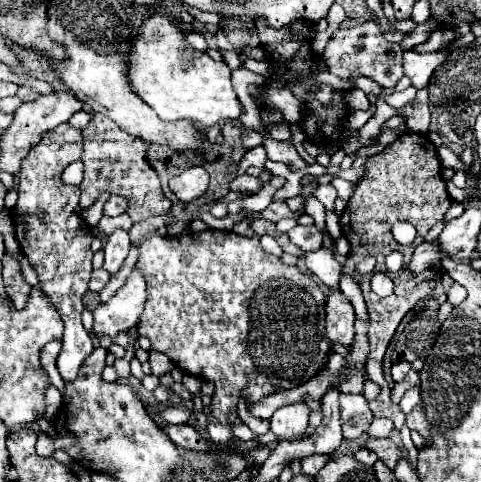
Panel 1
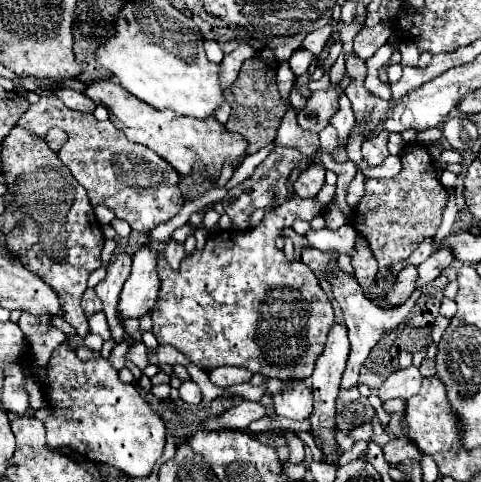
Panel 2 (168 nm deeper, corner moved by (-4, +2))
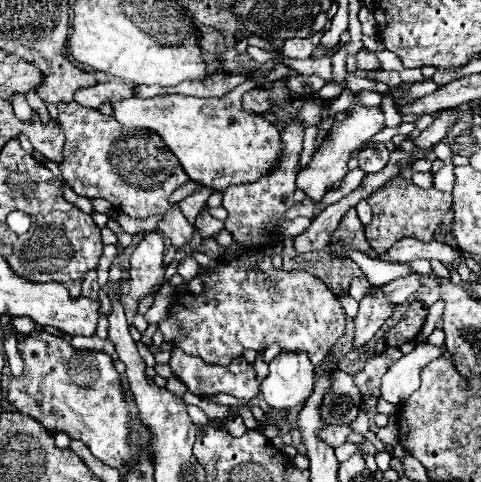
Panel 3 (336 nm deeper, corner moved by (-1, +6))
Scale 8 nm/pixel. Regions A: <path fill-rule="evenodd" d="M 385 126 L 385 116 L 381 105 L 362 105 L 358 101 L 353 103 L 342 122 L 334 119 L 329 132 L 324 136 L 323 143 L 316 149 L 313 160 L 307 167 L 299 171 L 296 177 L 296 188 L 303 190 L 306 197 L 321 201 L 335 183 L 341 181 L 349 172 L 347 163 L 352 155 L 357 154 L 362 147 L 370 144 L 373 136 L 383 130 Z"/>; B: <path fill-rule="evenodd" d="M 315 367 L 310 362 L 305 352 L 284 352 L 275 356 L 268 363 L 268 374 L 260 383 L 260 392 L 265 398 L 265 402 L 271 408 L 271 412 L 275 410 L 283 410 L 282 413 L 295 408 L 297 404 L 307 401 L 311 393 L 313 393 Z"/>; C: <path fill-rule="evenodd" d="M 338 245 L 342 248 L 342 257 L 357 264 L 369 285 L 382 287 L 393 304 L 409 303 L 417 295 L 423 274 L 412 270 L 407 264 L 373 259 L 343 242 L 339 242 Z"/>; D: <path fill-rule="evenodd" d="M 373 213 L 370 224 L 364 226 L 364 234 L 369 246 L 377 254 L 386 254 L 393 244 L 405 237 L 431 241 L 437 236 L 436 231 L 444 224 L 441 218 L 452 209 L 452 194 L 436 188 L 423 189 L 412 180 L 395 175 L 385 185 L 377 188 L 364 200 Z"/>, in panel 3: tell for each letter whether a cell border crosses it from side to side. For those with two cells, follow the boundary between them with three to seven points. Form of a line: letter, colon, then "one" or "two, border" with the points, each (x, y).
A: one
B: one
C: two, border (414, 271), (398, 276), (382, 287)
D: one

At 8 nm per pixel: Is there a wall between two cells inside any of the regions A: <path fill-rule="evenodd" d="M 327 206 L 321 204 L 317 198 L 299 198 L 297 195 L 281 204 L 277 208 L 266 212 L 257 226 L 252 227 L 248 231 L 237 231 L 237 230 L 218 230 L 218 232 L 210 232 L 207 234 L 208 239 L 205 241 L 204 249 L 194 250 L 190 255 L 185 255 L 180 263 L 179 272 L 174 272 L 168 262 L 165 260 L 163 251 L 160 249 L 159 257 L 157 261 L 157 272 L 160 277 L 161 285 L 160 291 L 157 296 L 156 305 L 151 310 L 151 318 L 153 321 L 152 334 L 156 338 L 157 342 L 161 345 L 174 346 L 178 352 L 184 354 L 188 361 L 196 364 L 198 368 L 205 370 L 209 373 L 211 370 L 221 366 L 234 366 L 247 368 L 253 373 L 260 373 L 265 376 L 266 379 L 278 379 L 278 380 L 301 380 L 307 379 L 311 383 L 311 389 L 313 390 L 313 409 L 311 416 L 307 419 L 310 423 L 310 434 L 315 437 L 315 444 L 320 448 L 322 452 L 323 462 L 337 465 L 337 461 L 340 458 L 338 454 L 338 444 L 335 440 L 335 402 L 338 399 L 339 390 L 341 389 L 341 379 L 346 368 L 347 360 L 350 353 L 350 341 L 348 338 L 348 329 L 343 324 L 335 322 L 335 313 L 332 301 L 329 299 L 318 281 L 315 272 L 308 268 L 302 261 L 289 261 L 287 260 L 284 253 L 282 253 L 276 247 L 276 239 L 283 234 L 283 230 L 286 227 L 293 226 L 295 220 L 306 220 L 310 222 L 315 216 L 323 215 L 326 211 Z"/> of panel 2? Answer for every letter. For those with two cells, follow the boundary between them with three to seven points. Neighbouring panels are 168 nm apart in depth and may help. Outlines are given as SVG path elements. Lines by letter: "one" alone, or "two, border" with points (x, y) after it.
A: two, border (335, 323), (328, 330), (323, 350), (315, 360), (309, 379)

